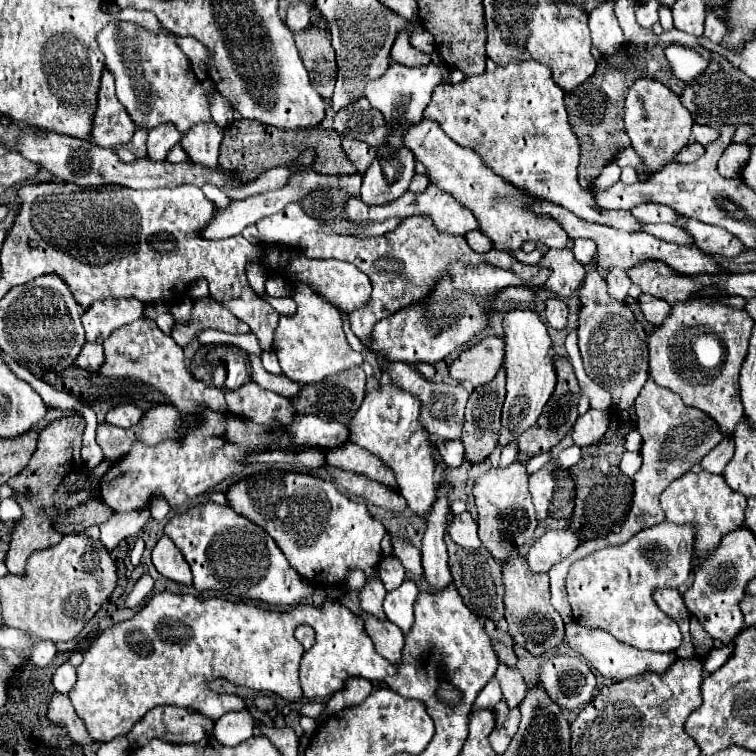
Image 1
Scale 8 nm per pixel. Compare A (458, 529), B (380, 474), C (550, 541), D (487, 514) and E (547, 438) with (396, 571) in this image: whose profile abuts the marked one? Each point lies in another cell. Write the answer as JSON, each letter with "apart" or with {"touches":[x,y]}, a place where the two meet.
{"A":"apart","B":"apart","C":"apart","D":"apart","E":"apart"}

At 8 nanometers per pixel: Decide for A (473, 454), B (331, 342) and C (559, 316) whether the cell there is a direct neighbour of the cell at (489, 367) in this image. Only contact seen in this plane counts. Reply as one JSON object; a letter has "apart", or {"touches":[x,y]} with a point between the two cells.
{"A":{"touches":[491,379]},"B":"apart","C":"apart"}

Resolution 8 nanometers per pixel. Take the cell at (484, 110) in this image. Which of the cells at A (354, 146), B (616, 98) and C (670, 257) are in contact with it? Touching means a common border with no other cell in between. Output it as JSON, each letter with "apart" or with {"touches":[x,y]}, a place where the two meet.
{"A":"apart","B":{"touches":[578,143]},"C":{"touches":[585,219]}}

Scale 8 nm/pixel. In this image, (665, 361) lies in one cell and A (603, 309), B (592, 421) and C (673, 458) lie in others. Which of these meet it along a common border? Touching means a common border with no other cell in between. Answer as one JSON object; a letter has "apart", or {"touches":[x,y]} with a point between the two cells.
{"A":{"touches":[648,356]},"B":"apart","C":{"touches":[693,407]}}

